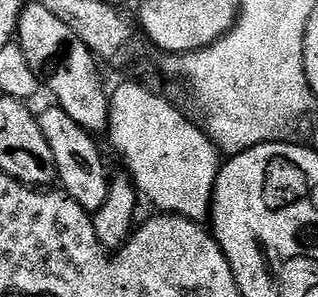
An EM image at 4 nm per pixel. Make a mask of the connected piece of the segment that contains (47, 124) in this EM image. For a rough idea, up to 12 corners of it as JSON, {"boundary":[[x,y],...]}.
{"boundary":[[56,106],[37,121],[60,191],[90,214],[111,175],[94,133]]}

